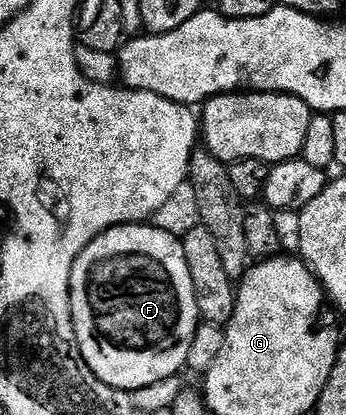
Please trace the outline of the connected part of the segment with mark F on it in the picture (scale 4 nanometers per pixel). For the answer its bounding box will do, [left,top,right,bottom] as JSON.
[70,223,202,393]

